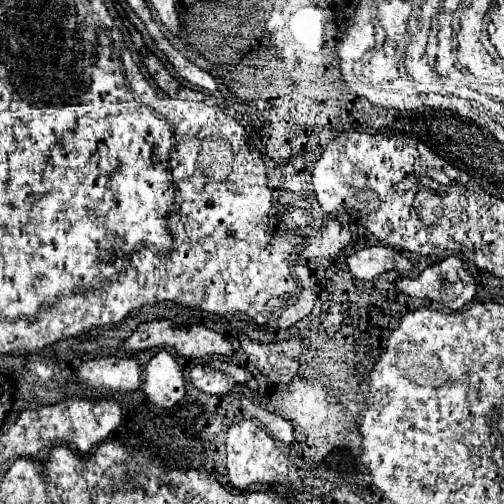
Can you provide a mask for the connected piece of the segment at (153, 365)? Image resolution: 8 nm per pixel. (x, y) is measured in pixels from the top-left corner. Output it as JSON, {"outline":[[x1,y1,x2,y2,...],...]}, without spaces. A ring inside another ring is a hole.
{"outline":[[160,350,144,368,144,390,150,402,162,408,174,406,184,394,182,366,168,350]]}

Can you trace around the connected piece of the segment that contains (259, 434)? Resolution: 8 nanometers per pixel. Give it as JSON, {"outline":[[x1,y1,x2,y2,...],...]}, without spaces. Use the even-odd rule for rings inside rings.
{"outline":[[236,422,228,430,226,440,226,466,232,486,244,490,252,484,272,484,284,482,296,494,304,494,304,468,296,468,296,454,292,450,282,450,276,446,274,438,254,422]]}

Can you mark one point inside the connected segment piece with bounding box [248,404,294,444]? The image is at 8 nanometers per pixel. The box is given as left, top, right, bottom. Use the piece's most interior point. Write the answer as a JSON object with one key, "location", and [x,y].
{"location":[279,427]}

